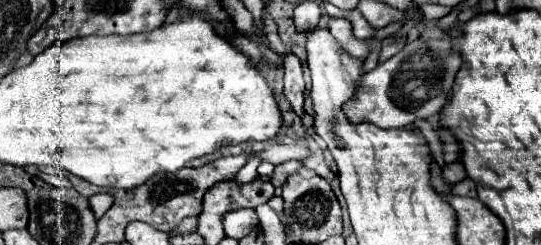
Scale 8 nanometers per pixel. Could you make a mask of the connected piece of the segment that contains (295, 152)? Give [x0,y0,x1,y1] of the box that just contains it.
[260,144,308,166]

